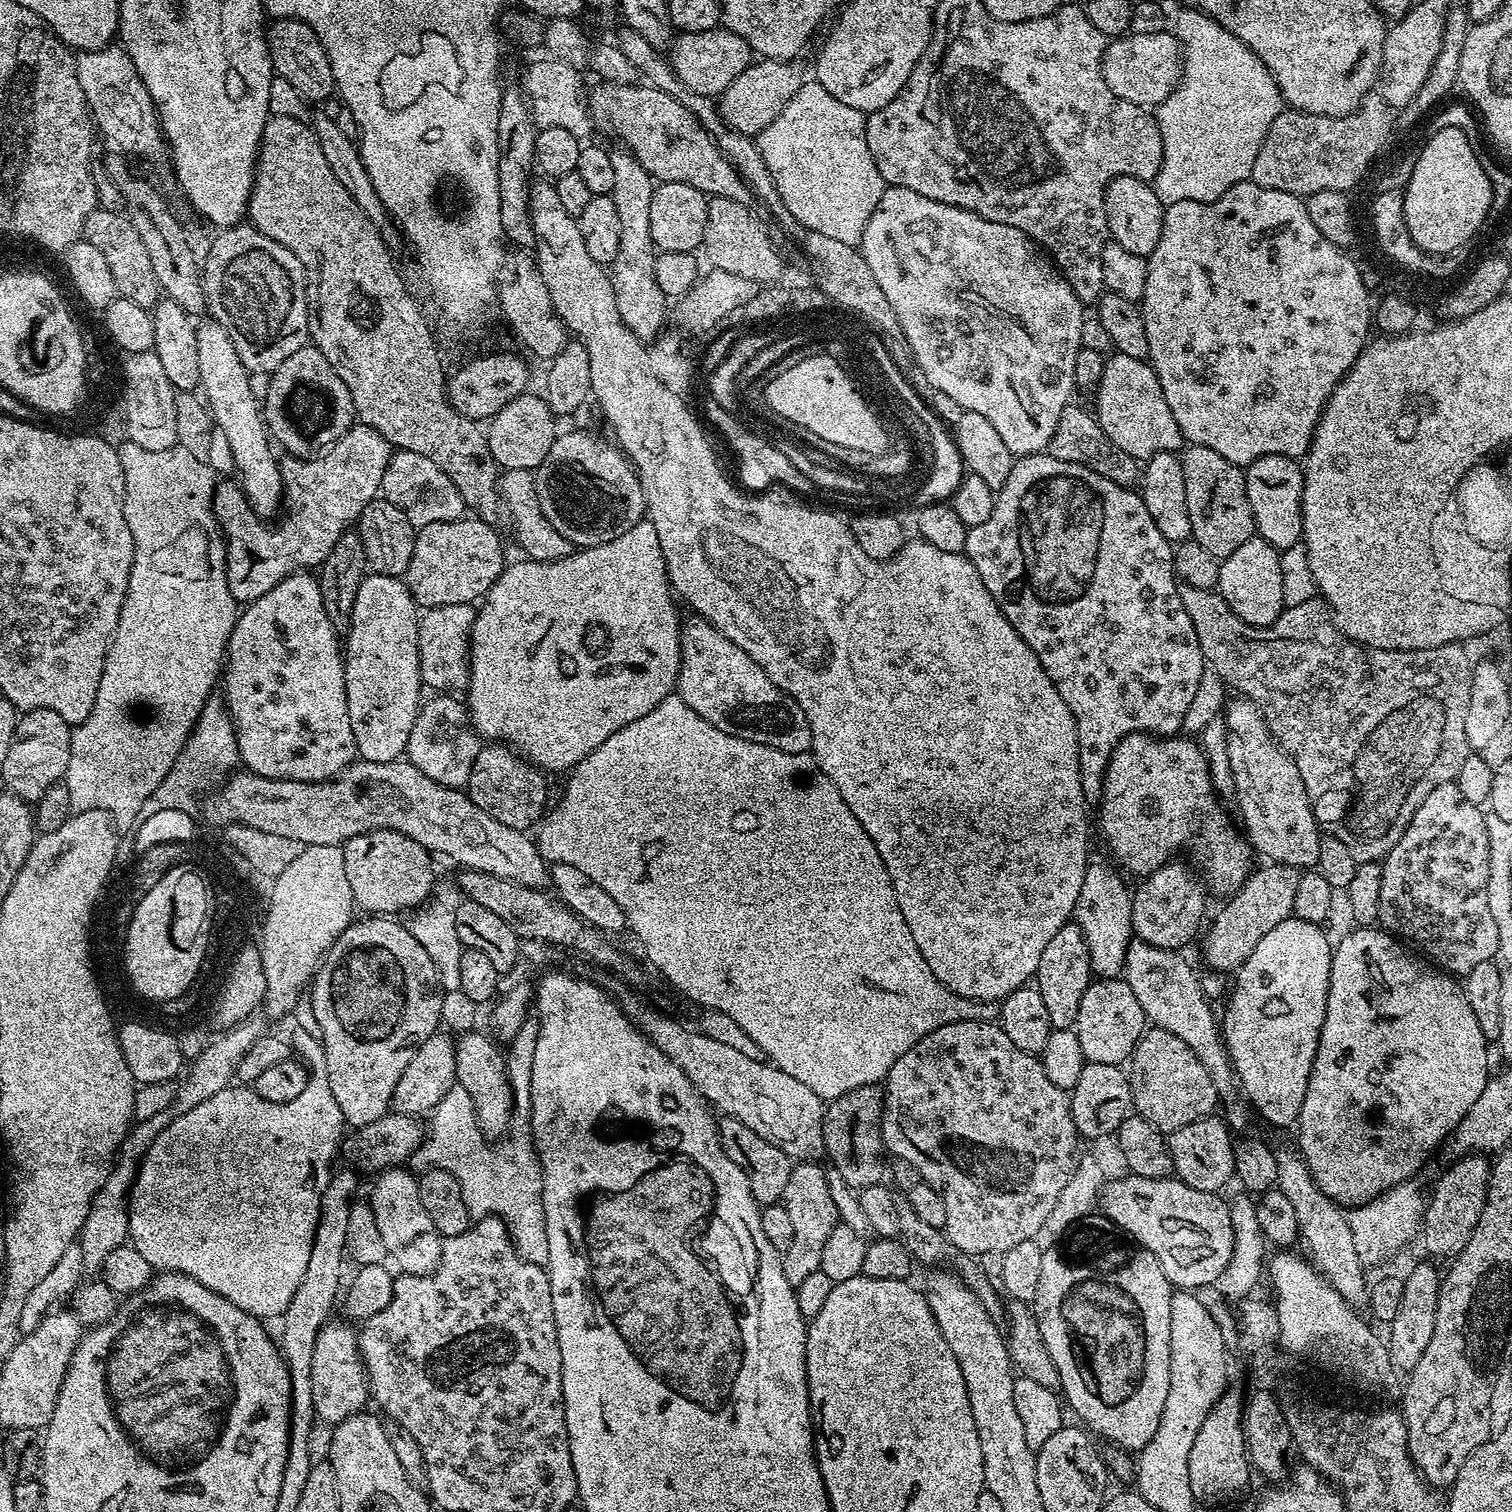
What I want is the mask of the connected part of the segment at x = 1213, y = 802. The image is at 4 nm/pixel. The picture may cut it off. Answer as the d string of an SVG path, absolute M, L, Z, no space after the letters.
M1135 732L1118 742L1104 771L1104 793L1098 801L1100 832L1104 835L1109 854L1117 860L1115 863L1125 873L1133 872L1136 878L1149 876L1163 864L1169 863L1175 857L1172 856L1175 852L1192 848L1192 856L1197 864L1195 867L1202 873L1203 883L1211 891L1213 888L1220 898L1227 898L1237 892L1254 871L1254 852L1248 840L1240 832L1236 833L1235 826L1228 821L1227 814L1220 807L1221 801L1212 788L1208 759L1195 739L1180 734L1161 738L1147 732Z

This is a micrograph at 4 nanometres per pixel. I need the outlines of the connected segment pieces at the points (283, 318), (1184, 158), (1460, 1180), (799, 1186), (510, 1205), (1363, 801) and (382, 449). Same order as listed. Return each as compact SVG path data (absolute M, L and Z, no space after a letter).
M241 222L215 234L208 257L202 260L207 311L230 334L249 373L271 374L294 350L309 343L308 275L286 246L266 238L251 223Z
M1189 6L1182 8L1181 12L1174 16L1174 35L1179 40L1182 49L1180 82L1176 85L1176 89L1154 108L1156 124L1160 127L1162 134L1162 166L1156 174L1154 187L1158 198L1166 206L1174 202L1214 202L1218 198L1222 198L1222 194L1226 194L1226 190L1230 190L1230 186L1249 179L1254 170L1254 158L1258 158L1258 150L1266 138L1266 130L1270 130L1274 118L1278 118L1278 114L1285 111L1286 108L1284 95L1280 93L1280 87L1276 85L1276 80L1262 62L1262 58L1258 58L1258 54L1254 54L1254 50L1250 50L1250 46L1246 46L1241 40L1234 38L1234 34L1230 34L1230 30L1226 30L1221 24L1214 22L1214 18L1210 18L1207 12Z
M1464 1154L1441 1174L1432 1188L1432 1196L1427 1197L1422 1221L1422 1237L1424 1248L1432 1256L1448 1256L1455 1258L1470 1242L1470 1234L1474 1234L1474 1226L1478 1226L1478 1218L1482 1218L1484 1203L1488 1197L1488 1174L1490 1160L1484 1154Z
M816 1162L797 1163L790 1174L790 1182L786 1182L782 1203L786 1214L790 1214L794 1238L790 1241L790 1250L782 1253L780 1261L782 1274L786 1274L786 1282L794 1286L798 1282L803 1282L809 1274L819 1272L826 1238L830 1238L830 1230L834 1230L838 1223L825 1169Z
M454 1086L445 1094L430 1119L432 1128L430 1124L424 1143L415 1152L415 1162L420 1163L420 1166L441 1168L454 1174L467 1207L469 1204L479 1214L500 1217L508 1225L521 1256L535 1264L547 1265L548 1243L542 1206L542 1182L533 1149L512 1148L509 1152L499 1152L491 1148L488 1145L489 1137L476 1121L472 1096L459 1086Z
M1181 583L1179 585L1182 606L1186 606L1186 614L1190 614L1190 622L1194 622L1194 634L1198 634L1198 646L1202 650L1207 667L1221 676L1225 685L1232 688L1233 693L1249 700L1261 712L1266 726L1272 732L1273 738L1279 744L1298 768L1298 773L1305 783L1306 794L1312 806L1313 816L1317 825L1327 835L1337 836L1350 849L1350 854L1361 864L1371 864L1383 861L1390 849L1402 838L1410 818L1426 802L1430 790L1437 786L1450 784L1455 781L1457 774L1462 770L1462 762L1470 754L1468 739L1466 738L1466 710L1470 706L1470 690L1472 689L1472 669L1474 660L1468 657L1463 643L1434 646L1430 650L1382 650L1381 648L1365 648L1346 638L1332 621L1332 613L1323 599L1313 598L1301 602L1293 608L1285 607L1280 617L1270 626L1259 628L1253 624L1242 622L1234 610L1220 596L1219 591L1211 588L1199 588Z
M356 422L353 423L352 427L348 429L348 433L345 434L337 444L332 445L327 452L319 456L313 456L310 460L300 460L296 456L285 455L283 459L280 460L280 473L282 474L282 482L284 483L284 499L282 501L283 512L279 519L275 521L277 524L274 525L272 529L268 529L267 526L264 525L267 523L265 523L261 517L257 516L256 511L248 505L248 500L244 496L244 491L240 488L239 483L237 483L235 479L228 480L225 484L224 481L217 483L216 493L212 499L212 509L216 515L217 522L220 524L220 531L223 532L226 537L228 553L226 554L226 574L224 577L228 579L228 589L232 597L236 599L237 605L247 606L253 604L258 598L262 598L262 594L274 590L274 586L278 586L278 582L282 582L295 572L319 569L320 563L326 558L326 554L330 554L330 550L334 550L334 542L338 542L338 538L342 538L342 534L349 531L349 529L359 521L364 507L367 506L371 500L377 499L380 487L382 486L382 474L386 474L386 466L390 462L393 451L392 444L386 442L386 438L382 438L382 434L378 434L378 430L374 430L370 426Z

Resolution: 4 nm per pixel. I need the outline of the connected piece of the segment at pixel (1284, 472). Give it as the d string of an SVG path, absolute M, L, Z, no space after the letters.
M1270 454L1258 458L1244 468L1246 498L1250 498L1250 510L1256 523L1255 535L1261 536L1270 546L1283 550L1301 543L1304 535L1302 526L1302 486L1304 473L1301 465L1291 456Z

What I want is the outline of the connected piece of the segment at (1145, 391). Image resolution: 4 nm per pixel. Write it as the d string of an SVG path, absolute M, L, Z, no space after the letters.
M1121 352L1109 355L1104 361L1094 395L1094 415L1106 438L1138 462L1146 462L1159 452L1179 453L1185 447L1184 435L1178 430L1178 422L1174 422L1174 414L1170 414L1170 405L1166 403L1166 394L1162 394L1158 374L1147 360L1130 358Z

